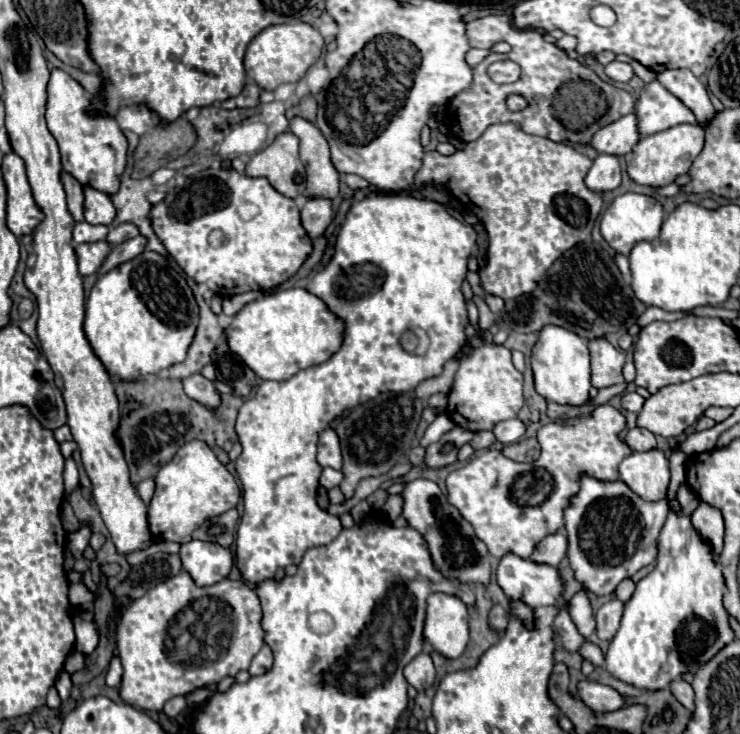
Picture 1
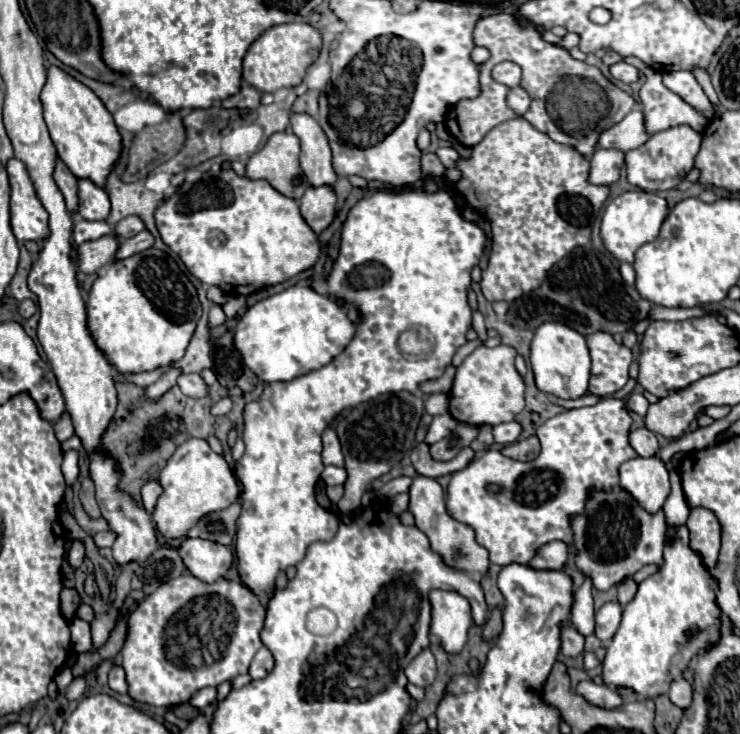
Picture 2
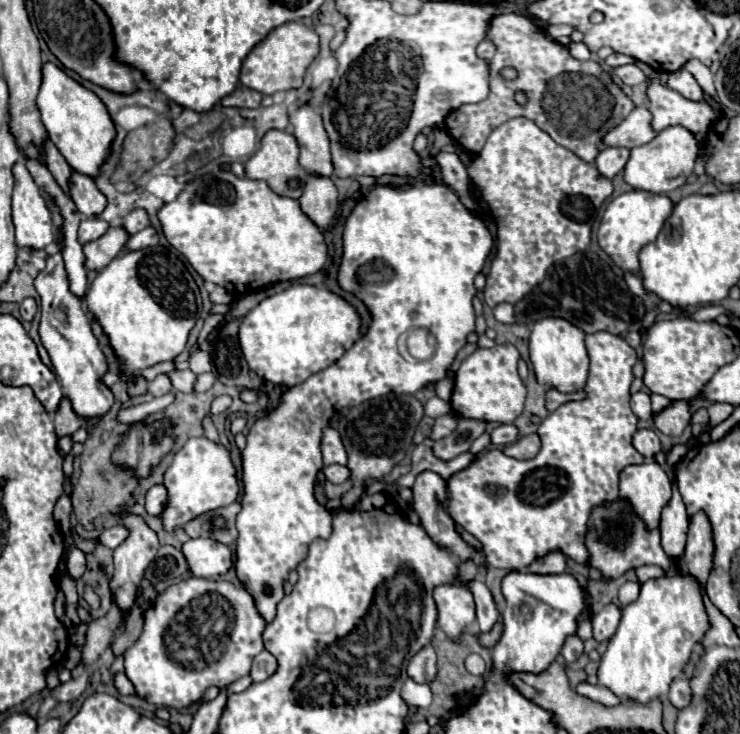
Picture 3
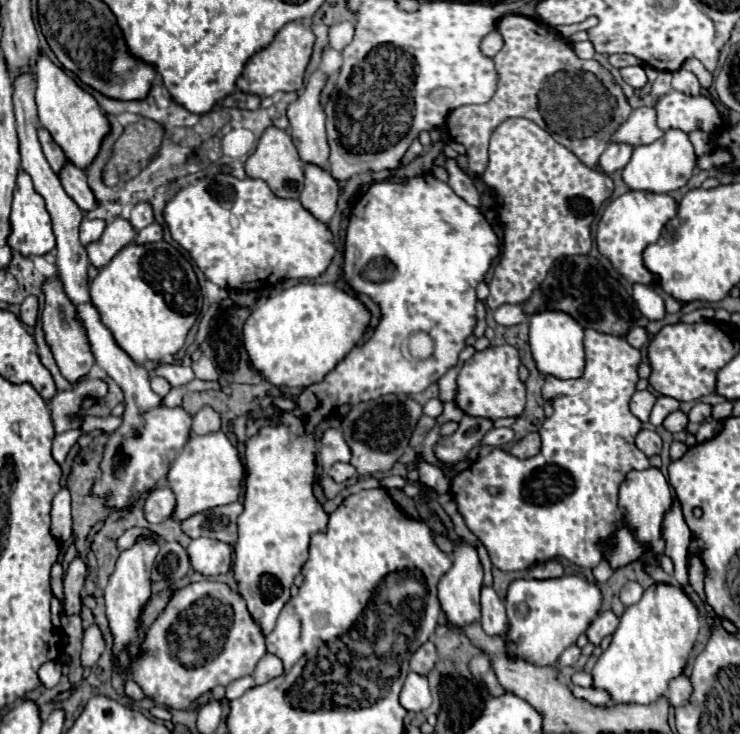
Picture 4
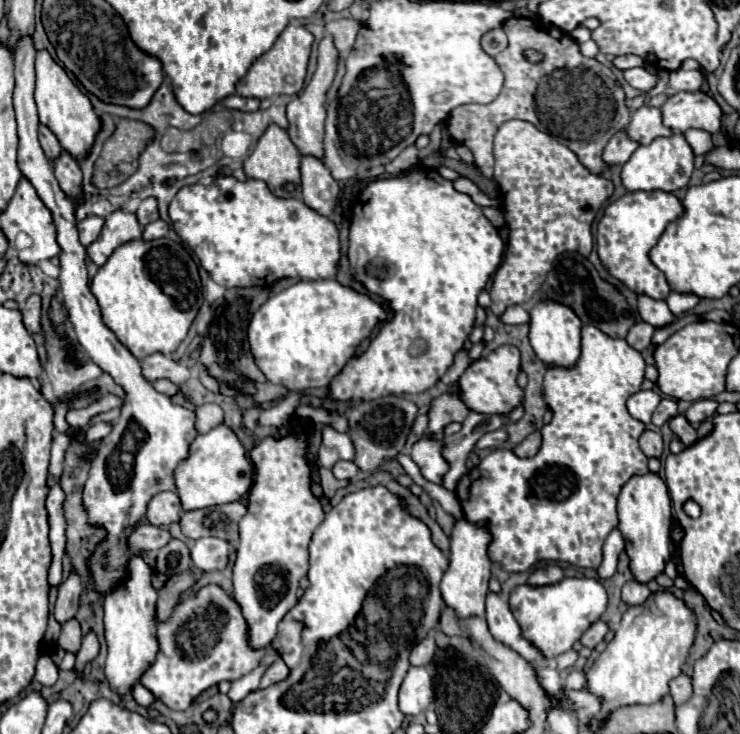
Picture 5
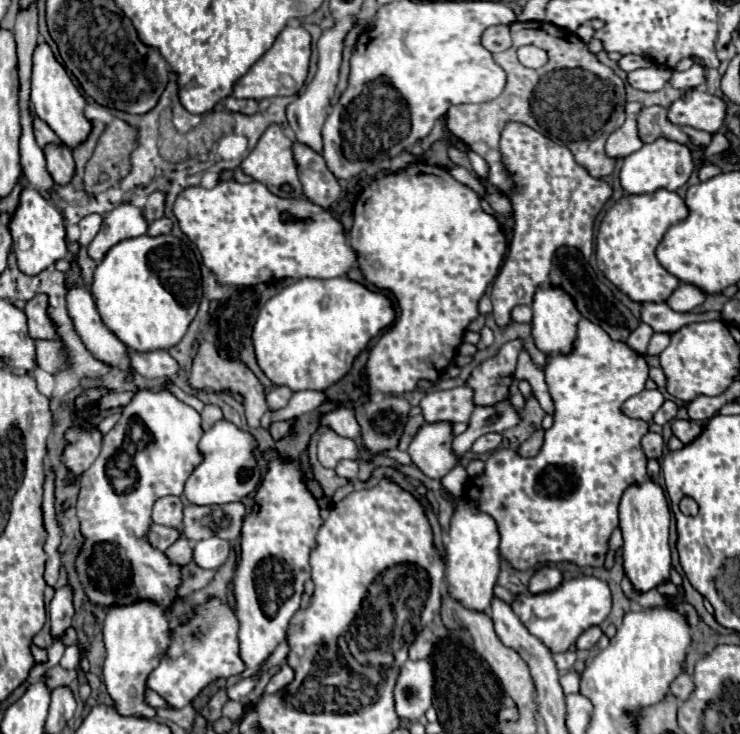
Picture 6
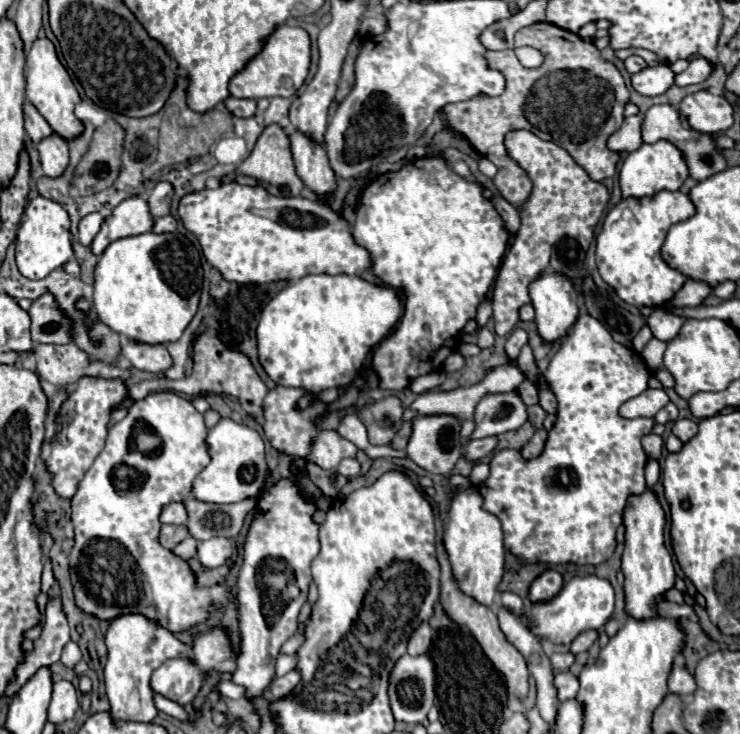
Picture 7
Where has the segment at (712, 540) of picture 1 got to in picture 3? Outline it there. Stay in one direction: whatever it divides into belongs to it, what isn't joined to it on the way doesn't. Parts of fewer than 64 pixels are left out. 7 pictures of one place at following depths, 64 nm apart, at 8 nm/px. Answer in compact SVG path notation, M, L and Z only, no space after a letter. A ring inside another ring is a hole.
M696 512L690 520L688 542L682 560L688 574L696 576L702 592L704 592L704 582L712 570L712 552L714 552L714 542L712 542L710 522L704 512Z

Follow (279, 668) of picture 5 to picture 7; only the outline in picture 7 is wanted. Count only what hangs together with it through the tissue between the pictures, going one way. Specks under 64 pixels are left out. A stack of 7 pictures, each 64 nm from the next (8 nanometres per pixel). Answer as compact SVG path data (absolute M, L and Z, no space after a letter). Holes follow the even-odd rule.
M292 670L292 672L288 672L286 676L276 678L276 680L272 682L270 696L272 696L274 700L282 700L284 696L290 696L290 694L292 694L292 690L296 688L296 684L298 684L298 682L300 682L300 672Z

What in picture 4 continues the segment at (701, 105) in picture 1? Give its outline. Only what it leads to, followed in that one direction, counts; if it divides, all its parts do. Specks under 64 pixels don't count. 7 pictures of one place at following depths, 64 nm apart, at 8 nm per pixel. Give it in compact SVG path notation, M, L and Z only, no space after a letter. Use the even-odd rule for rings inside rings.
M688 70L672 72L672 88L678 90L678 92L684 92L688 96L698 96L700 90L702 90L698 78L692 72L688 72Z

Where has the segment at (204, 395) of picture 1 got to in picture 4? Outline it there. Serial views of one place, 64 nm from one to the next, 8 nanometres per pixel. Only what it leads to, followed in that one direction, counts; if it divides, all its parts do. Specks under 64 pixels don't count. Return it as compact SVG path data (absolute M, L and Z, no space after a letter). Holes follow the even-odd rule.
M158 362L154 368L148 368L148 376L162 376L166 378L174 388L184 386L188 380L194 378L194 372L190 366L182 366L182 364L168 364L168 362Z

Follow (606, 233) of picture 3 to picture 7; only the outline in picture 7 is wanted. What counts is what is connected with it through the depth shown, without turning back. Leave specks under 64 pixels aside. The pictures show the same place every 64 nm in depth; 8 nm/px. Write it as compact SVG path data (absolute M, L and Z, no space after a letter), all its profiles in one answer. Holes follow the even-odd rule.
M662 190L650 198L624 198L604 218L602 232L598 234L596 262L604 282L614 288L618 298L634 306L662 306L674 298L674 294L688 280L680 270L668 266L662 258L662 244L672 224L688 220L696 214L696 208L688 194L680 190Z

